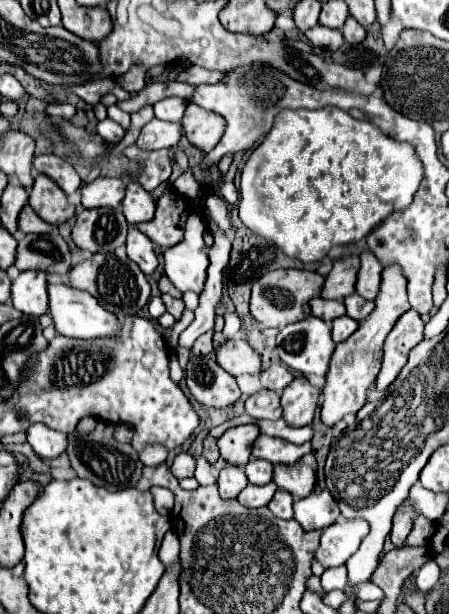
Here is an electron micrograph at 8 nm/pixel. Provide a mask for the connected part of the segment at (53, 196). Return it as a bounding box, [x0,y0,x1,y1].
[29,174,75,226]

